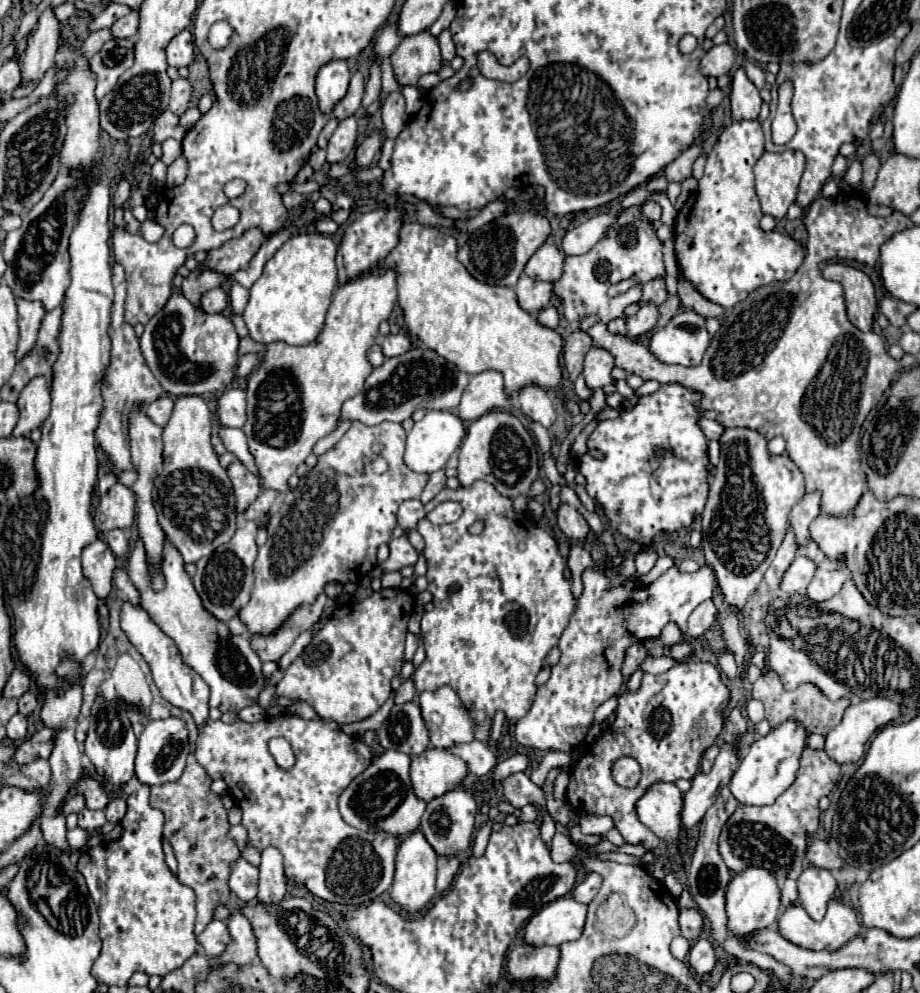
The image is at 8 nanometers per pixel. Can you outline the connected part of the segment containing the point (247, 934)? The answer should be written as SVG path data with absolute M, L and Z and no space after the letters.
M233 915L227 927L229 927L231 941L229 947L215 959L217 965L227 965L227 963L235 963L239 967L253 965L257 957L257 941L251 923L243 915Z

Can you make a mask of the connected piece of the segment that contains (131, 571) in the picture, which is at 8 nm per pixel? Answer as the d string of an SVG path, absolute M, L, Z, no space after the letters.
M165 537L163 557L161 557L161 575L165 577L165 587L161 591L151 589L153 571L141 539L137 539L135 545L131 547L125 571L131 583L135 585L135 589L139 591L141 607L161 627L161 631L165 631L165 635L169 635L175 641L181 657L185 659L185 665L191 667L209 685L211 689L209 705L225 713L235 709L241 711L243 707L255 703L259 693L263 691L261 659L251 649L247 637L231 635L227 623L213 619L213 615L205 611L201 597L197 595L193 581L185 571L185 561L181 559L181 553L173 547L173 543L169 543L169 537Z

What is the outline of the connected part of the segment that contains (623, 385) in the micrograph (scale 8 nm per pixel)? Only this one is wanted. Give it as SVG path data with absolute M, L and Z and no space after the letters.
M625 379L615 381L617 392L619 392L626 401L635 405L638 401L635 391L627 384Z

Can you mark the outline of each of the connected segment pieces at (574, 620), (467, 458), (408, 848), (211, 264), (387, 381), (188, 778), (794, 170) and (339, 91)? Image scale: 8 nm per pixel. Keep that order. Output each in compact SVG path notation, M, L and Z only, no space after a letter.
M701 565L695 573L679 573L677 567L671 567L647 587L625 589L619 585L609 591L609 577L587 569L583 585L581 599L559 639L561 659L551 669L549 681L537 689L531 709L519 719L519 727L513 727L515 739L525 747L571 753L585 739L597 707L621 691L625 683L621 675L625 649L649 637L659 637L669 621L675 621L685 631L691 611L705 599L711 599L715 571L709 565Z
M489 411L467 429L467 435L459 447L457 469L457 477L463 487L469 487L473 481L489 481L501 495L515 499L529 493L531 483L537 479L537 449L529 431L517 415L509 411Z
M417 829L409 833L397 851L397 869L395 869L395 879L391 885L391 899L401 905L401 909L415 913L425 909L431 899L435 897L435 875L437 875L437 853L433 847L427 843L425 835Z
M249 229L243 237L231 239L219 249L213 249L205 257L205 267L211 271L217 271L225 277L231 277L239 269L245 269L251 261L251 257L259 251L259 247L265 243L265 235L259 229Z
M413 347L405 355L385 359L385 363L367 377L361 393L347 399L341 407L341 421L361 421L363 425L379 425L383 421L403 423L415 409L447 409L455 411L469 375L445 361L433 349Z
M191 761L177 781L151 787L151 807L157 807L165 815L163 835L173 845L179 881L197 895L195 935L199 935L213 919L213 909L227 903L231 895L227 885L229 867L241 857L237 843L229 837L231 825L227 821L227 809L221 797L211 791L211 779L197 761Z
M801 151L763 153L755 163L755 185L761 209L775 219L785 217L789 205L797 197L797 187L805 169Z
M333 59L319 69L315 77L315 93L319 99L319 109L323 113L331 113L337 101L345 97L349 79L351 79L351 73L349 73L347 61L343 59Z

